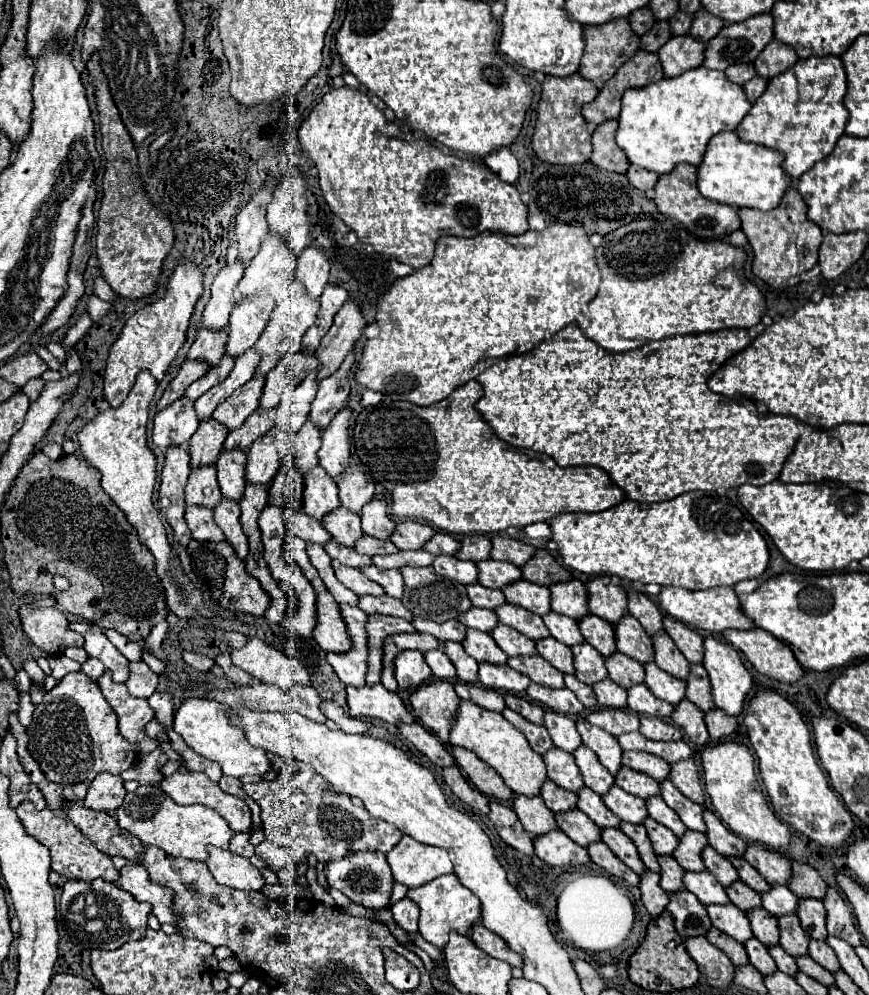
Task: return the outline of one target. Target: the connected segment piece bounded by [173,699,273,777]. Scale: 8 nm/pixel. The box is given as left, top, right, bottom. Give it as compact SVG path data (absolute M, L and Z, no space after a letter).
M187 699L175 713L173 727L195 753L219 763L223 775L265 775L273 767L267 753L263 749L255 749L253 745L249 745L243 731L231 723L231 715L225 713L223 703L217 703L213 699Z

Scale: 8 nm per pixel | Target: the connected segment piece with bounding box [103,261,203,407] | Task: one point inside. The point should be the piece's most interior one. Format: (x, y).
(150, 340)

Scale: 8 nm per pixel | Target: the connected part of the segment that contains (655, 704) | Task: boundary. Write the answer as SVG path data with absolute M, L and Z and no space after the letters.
M643 683L635 685L627 691L627 705L631 705L631 709L637 715L651 715L651 717L661 717L667 719L673 713L673 705L667 701L659 701Z

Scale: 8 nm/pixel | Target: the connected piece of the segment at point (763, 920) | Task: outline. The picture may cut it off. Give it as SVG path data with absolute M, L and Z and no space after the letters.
M757 907L753 911L747 911L745 915L751 923L751 931L755 933L755 937L763 945L779 945L779 927L777 927L777 917L775 915L767 913L761 907Z

